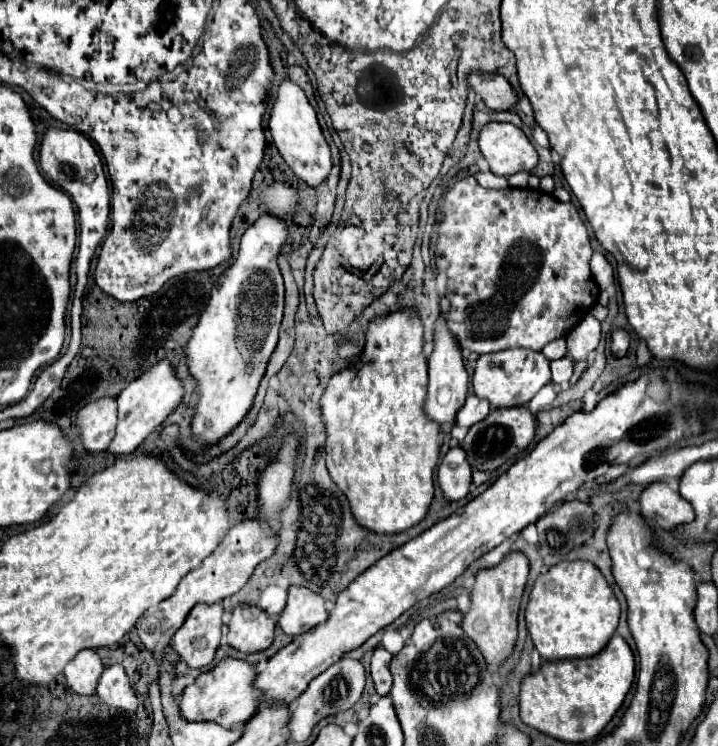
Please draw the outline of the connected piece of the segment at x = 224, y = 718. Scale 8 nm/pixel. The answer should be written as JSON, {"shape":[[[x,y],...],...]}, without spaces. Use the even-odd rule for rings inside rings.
{"shape":[[[225,658],[213,670],[201,672],[197,680],[181,694],[181,716],[187,720],[213,720],[227,730],[243,730],[247,720],[257,712],[261,702],[261,690],[253,686],[257,668],[239,658]]]}

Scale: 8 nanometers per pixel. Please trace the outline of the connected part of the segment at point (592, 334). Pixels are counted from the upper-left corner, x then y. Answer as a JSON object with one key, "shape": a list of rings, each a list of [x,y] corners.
{"shape":[[[591,314],[585,316],[573,330],[567,332],[567,352],[573,362],[585,362],[591,360],[597,344],[601,338],[601,324]]]}

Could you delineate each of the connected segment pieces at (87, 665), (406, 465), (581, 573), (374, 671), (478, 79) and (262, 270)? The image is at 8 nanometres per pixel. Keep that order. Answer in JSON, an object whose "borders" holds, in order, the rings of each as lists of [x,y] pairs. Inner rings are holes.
{"borders":[[[[91,648],[81,650],[67,666],[65,666],[65,678],[69,688],[81,694],[93,694],[95,686],[101,678],[101,672],[105,670],[99,654]]],[[[399,312],[393,316],[385,316],[381,320],[375,320],[369,330],[367,330],[367,342],[361,354],[361,360],[367,360],[361,368],[349,368],[339,372],[337,376],[333,376],[333,380],[327,386],[327,392],[323,396],[323,420],[325,420],[325,428],[327,428],[327,442],[325,442],[325,452],[327,452],[327,464],[329,464],[329,474],[333,478],[333,482],[337,484],[337,488],[347,496],[349,506],[351,506],[351,514],[353,518],[369,532],[375,534],[399,534],[405,532],[407,528],[419,524],[425,514],[429,512],[429,506],[435,498],[435,486],[433,486],[433,470],[437,466],[439,460],[439,436],[441,436],[441,428],[437,426],[437,422],[433,424],[433,420],[425,414],[425,396],[427,396],[427,358],[421,352],[423,348],[423,328],[421,322],[411,314],[411,312]]],[[[559,562],[535,580],[525,620],[543,662],[589,658],[597,656],[615,634],[619,602],[603,574],[591,562]]],[[[379,644],[373,650],[373,660],[371,660],[371,678],[375,682],[375,690],[379,696],[385,696],[391,690],[389,662],[391,662],[391,654]]],[[[471,72],[467,74],[467,86],[491,110],[509,110],[517,102],[517,96],[513,94],[511,84],[501,74],[493,78],[493,74]]],[[[269,212],[261,214],[243,232],[237,258],[225,270],[219,282],[213,286],[209,304],[205,312],[201,314],[199,324],[195,326],[193,336],[187,344],[187,366],[189,366],[191,376],[197,378],[197,388],[201,394],[195,406],[195,416],[193,416],[193,436],[197,438],[201,446],[219,442],[225,434],[229,434],[241,422],[241,418],[251,408],[259,380],[265,374],[267,360],[277,346],[277,334],[279,334],[279,324],[283,316],[283,292],[285,292],[281,270],[277,266],[277,258],[279,258],[281,246],[287,242],[287,236],[289,236],[287,222]]]]}

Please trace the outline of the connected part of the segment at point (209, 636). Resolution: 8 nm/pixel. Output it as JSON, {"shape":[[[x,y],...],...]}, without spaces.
{"shape":[[[223,602],[197,604],[185,618],[179,632],[171,638],[173,650],[191,666],[207,666],[221,640],[223,626]]]}

